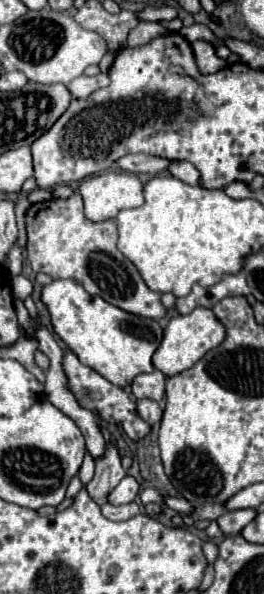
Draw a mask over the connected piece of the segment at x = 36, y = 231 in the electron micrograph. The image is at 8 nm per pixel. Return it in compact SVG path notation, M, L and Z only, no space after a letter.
M80 192L68 198L50 198L40 204L32 204L26 212L28 232L28 260L34 272L50 274L52 278L78 280L86 292L104 298L106 302L146 318L160 320L166 308L160 304L160 294L152 292L136 266L118 250L116 224L114 220L92 222L84 216L84 204Z

